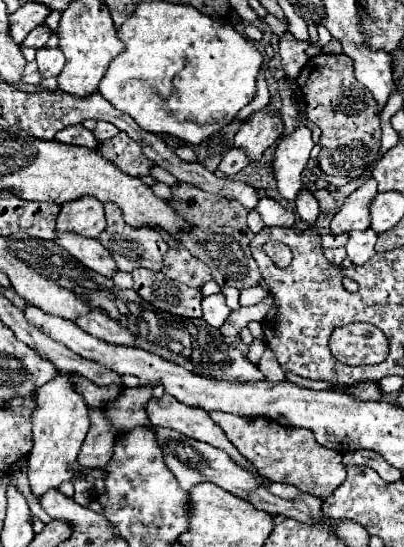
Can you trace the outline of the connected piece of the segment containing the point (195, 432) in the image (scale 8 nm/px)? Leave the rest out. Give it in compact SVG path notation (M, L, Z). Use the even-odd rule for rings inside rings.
M163 394L161 400L149 400L149 402L147 402L147 414L149 414L151 426L165 426L165 428L171 428L171 430L181 432L183 436L189 436L189 438L195 438L195 440L207 442L207 444L211 444L211 446L215 446L215 448L227 452L227 454L231 456L231 460L233 460L235 464L239 464L241 468L249 468L249 472L253 472L253 476L255 476L257 480L261 480L261 484L265 484L265 486L269 484L267 478L263 478L263 476L257 472L257 468L255 468L253 464L249 464L249 460L245 460L245 456L241 456L241 452L237 452L237 448L231 444L231 440L225 436L225 432L223 432L213 420L211 420L209 412L205 412L203 408L187 406L187 404L179 402L179 400L175 400L173 396Z

